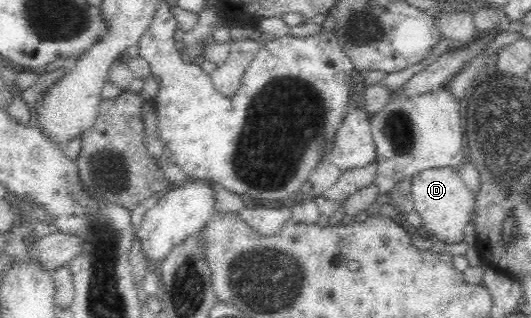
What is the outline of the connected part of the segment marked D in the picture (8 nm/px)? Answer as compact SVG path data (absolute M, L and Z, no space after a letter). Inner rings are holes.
M426 170L412 180L413 209L422 219L420 227L432 235L434 241L453 244L463 241L464 229L471 223L475 211L476 192L464 183L459 170Z

